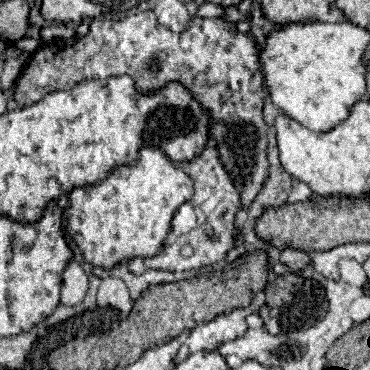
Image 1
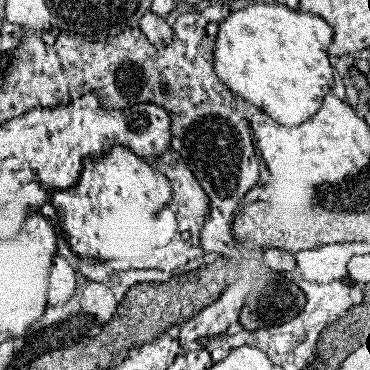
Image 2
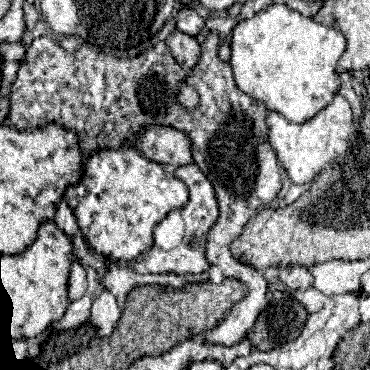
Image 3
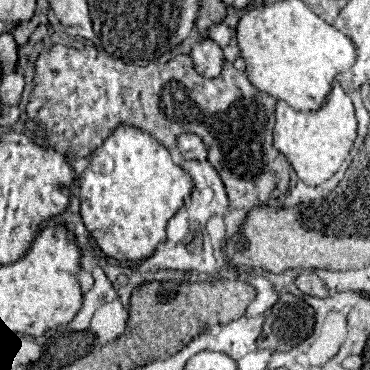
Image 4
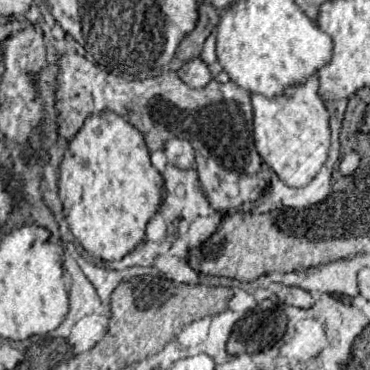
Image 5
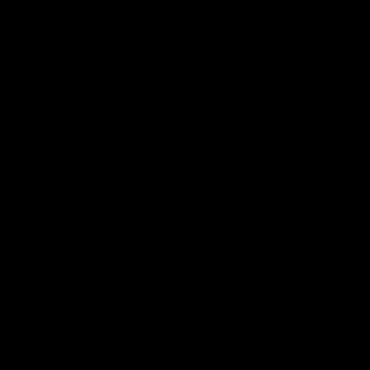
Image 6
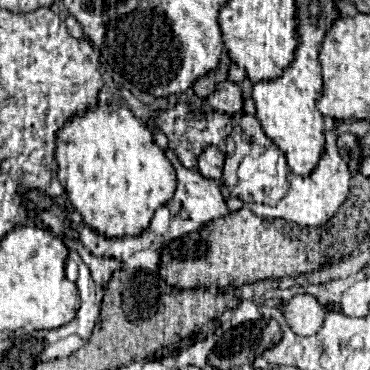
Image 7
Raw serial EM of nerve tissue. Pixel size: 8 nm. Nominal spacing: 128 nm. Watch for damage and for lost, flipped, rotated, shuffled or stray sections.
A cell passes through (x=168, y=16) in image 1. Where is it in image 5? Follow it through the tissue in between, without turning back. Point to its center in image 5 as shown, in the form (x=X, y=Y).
(x=194, y=73)

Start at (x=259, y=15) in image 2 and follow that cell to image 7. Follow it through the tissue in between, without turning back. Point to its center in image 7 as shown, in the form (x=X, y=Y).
(x=260, y=23)

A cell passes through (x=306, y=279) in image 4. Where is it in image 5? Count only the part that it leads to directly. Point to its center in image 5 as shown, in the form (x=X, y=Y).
(x=294, y=295)

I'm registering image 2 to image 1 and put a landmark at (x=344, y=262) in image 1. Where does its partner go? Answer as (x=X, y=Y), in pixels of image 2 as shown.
(x=329, y=257)

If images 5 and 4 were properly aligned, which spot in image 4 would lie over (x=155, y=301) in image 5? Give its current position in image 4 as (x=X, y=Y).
(x=167, y=302)

